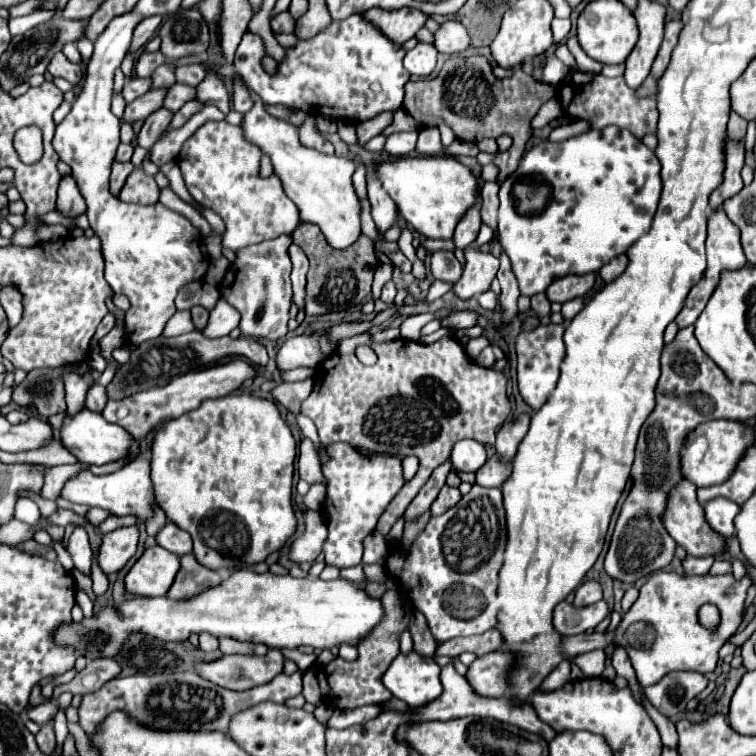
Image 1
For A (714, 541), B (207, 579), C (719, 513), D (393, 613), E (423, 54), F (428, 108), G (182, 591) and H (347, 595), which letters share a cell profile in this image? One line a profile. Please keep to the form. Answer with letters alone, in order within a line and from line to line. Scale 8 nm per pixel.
A
B G
C
D
E
F
H

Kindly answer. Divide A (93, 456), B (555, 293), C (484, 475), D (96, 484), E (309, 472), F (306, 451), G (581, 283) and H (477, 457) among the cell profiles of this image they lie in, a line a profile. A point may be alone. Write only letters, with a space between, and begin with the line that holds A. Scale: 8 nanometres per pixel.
A
B G
C
D
E F
H

